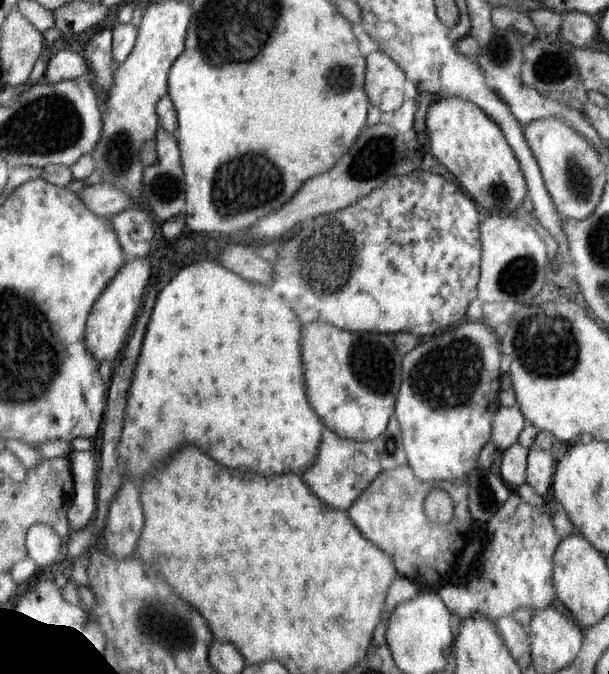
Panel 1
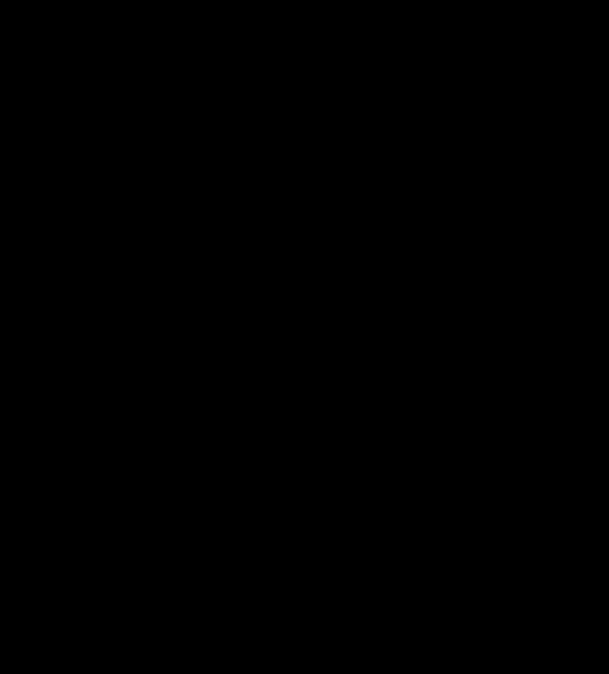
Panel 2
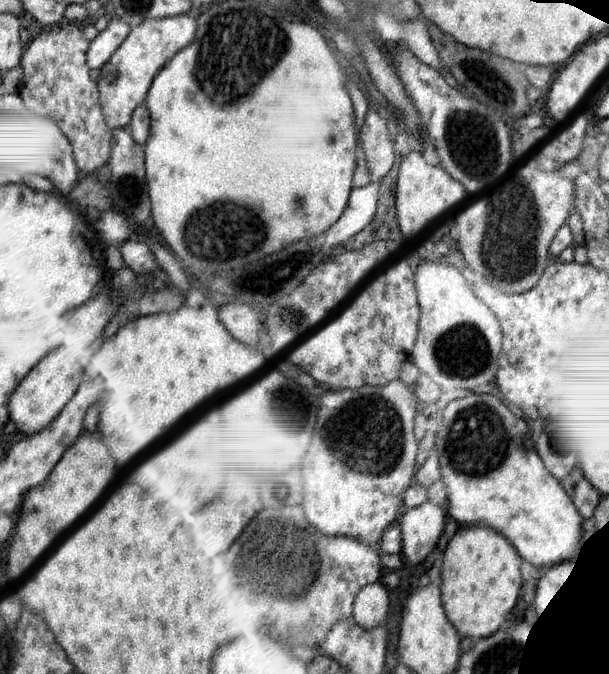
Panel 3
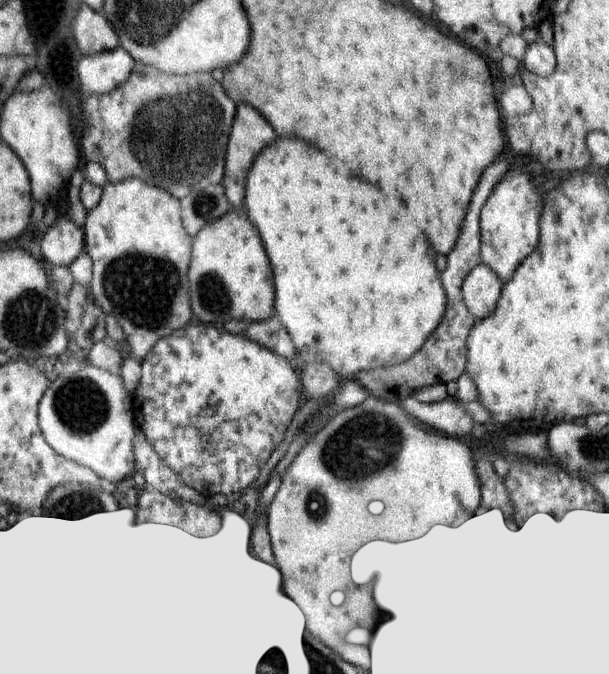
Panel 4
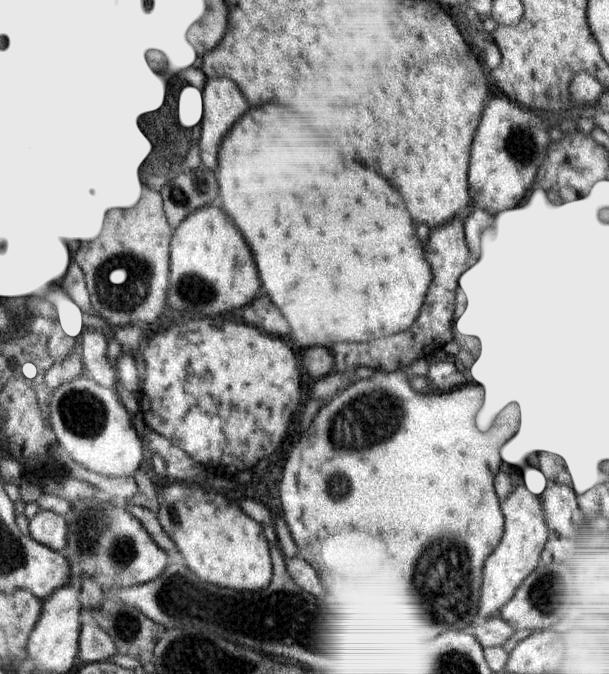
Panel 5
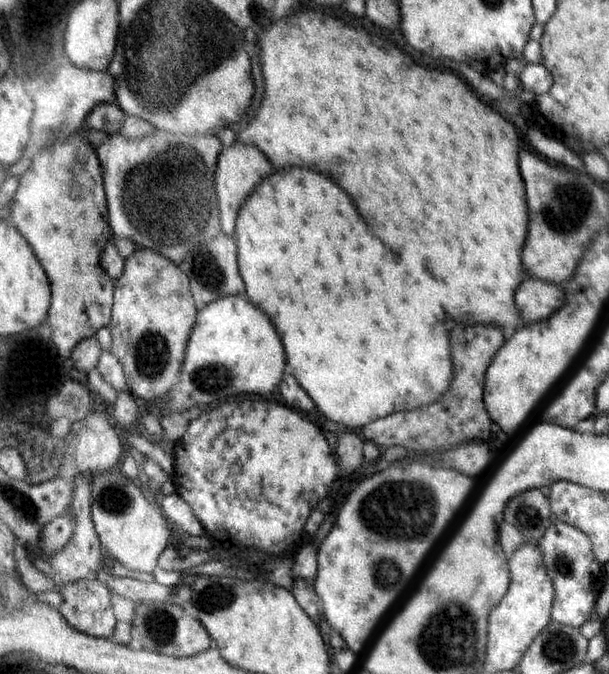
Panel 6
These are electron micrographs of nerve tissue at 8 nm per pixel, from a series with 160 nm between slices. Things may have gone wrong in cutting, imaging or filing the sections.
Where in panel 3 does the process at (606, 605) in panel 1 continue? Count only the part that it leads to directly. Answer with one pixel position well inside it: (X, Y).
(428, 643)

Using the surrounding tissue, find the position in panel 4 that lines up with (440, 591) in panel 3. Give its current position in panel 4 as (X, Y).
(26, 169)

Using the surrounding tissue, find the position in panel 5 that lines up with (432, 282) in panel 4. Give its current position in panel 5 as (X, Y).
(423, 242)

